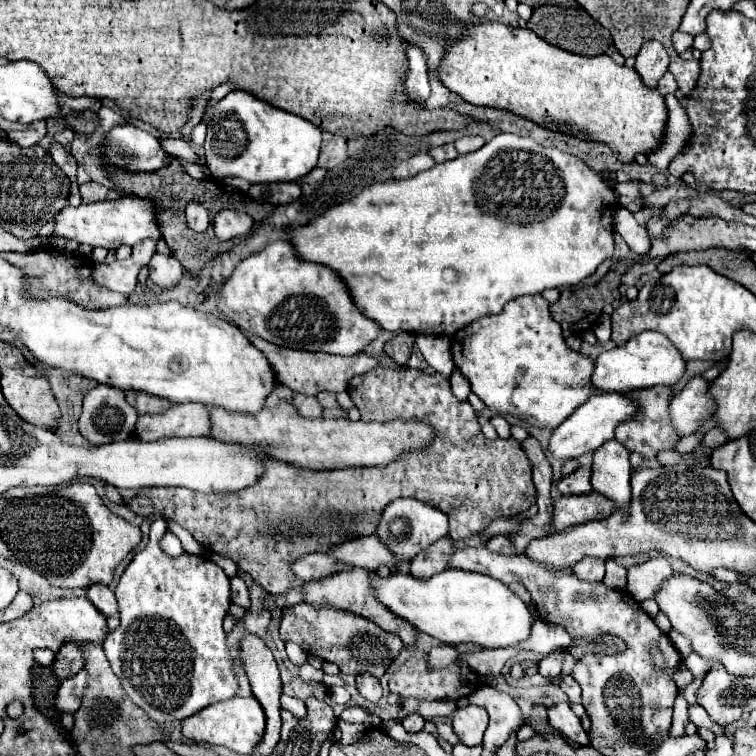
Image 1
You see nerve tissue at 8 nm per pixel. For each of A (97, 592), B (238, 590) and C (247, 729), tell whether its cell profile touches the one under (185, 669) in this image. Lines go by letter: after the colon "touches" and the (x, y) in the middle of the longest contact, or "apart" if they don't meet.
A: touches (117, 602)
B: touches (230, 590)
C: touches (207, 706)

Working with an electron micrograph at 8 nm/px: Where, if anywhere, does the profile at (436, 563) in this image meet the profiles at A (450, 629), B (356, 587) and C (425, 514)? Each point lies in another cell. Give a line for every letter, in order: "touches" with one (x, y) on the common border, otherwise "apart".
A: touches (426, 578)
B: apart
C: touches (429, 546)

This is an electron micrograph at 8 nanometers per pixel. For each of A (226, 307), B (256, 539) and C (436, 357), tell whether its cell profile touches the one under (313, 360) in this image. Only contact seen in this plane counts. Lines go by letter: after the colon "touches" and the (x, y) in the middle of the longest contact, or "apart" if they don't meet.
A: touches (296, 348)
B: touches (360, 374)
C: apart

